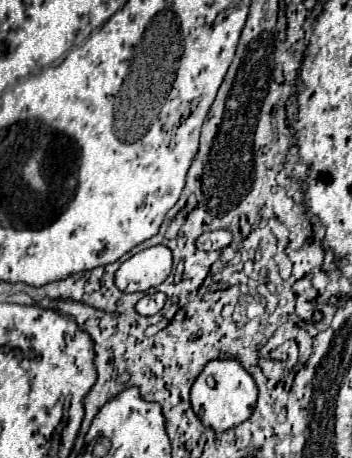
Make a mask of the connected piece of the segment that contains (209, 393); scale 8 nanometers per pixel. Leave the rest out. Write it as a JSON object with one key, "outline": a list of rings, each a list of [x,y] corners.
{"outline":[[[216,359],[216,361],[210,361],[194,381],[190,399],[198,419],[206,427],[220,433],[220,431],[238,427],[250,417],[258,399],[258,387],[250,377],[250,373],[246,373],[246,369],[236,359]]]}

